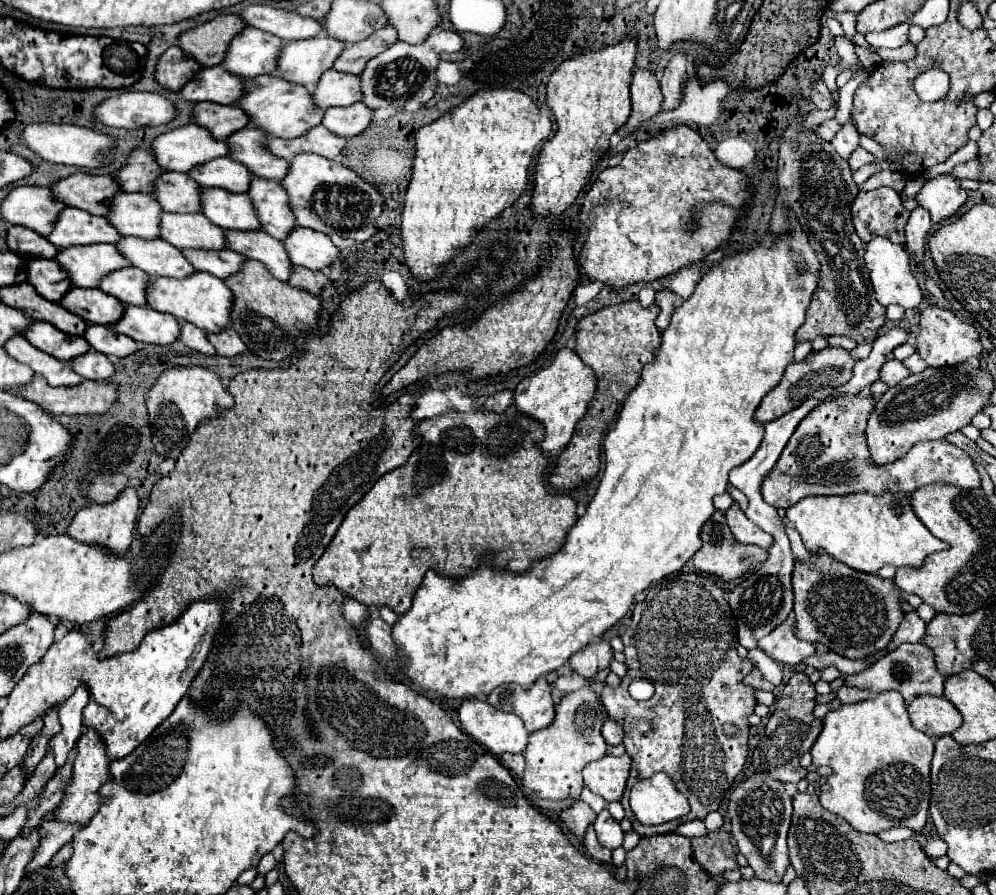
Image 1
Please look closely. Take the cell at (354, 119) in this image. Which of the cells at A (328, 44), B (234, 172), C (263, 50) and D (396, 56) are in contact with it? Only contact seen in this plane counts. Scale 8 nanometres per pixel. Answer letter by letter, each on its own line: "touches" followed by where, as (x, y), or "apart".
A: apart
B: apart
C: apart
D: touches (366, 106)

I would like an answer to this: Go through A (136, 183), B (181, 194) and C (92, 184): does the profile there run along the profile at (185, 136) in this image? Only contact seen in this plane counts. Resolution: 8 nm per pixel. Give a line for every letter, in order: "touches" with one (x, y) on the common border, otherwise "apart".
A: touches (154, 161)
B: touches (175, 171)
C: apart

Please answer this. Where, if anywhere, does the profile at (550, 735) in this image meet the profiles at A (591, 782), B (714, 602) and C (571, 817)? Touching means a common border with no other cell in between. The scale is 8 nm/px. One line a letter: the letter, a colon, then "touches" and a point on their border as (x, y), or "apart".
A: touches (586, 764)
B: touches (603, 705)
C: touches (570, 804)

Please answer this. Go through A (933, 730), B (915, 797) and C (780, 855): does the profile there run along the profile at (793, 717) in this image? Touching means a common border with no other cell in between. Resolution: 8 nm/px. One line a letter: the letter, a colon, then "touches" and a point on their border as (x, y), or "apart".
A: apart
B: touches (817, 736)
C: touches (770, 775)

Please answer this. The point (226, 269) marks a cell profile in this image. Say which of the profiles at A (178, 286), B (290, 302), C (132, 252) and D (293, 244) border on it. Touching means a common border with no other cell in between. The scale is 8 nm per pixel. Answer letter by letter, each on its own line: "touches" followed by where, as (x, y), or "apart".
A: touches (209, 274)
B: touches (237, 271)
C: touches (187, 260)
D: apart

